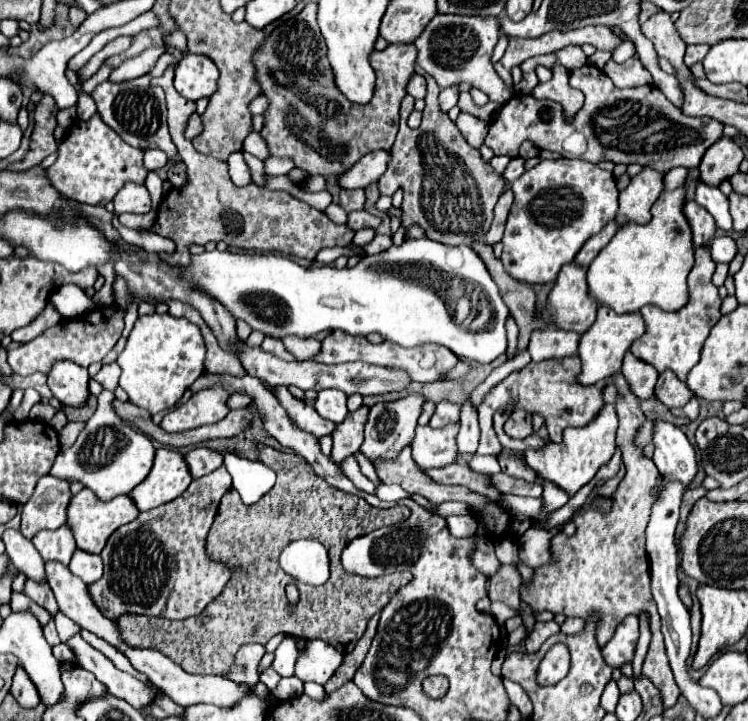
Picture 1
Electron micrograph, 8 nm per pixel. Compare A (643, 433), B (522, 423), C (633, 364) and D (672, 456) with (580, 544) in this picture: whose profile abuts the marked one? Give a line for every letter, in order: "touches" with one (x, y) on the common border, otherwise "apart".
A: touches (635, 435)
B: apart
C: touches (629, 387)
D: touches (655, 465)

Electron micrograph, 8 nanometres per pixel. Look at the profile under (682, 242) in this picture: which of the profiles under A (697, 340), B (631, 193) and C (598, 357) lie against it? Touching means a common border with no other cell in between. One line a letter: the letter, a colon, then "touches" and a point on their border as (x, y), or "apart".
A: touches (687, 291)
B: touches (650, 213)
C: touches (618, 312)

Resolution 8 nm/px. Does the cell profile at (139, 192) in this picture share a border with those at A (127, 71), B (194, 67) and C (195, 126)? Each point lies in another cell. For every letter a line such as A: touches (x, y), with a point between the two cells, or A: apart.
A: apart
B: apart
C: apart

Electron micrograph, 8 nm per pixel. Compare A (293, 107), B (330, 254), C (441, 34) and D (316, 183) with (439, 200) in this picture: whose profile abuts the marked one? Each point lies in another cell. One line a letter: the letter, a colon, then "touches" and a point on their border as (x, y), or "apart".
A: touches (399, 121)
B: apart
C: touches (430, 75)
D: apart

